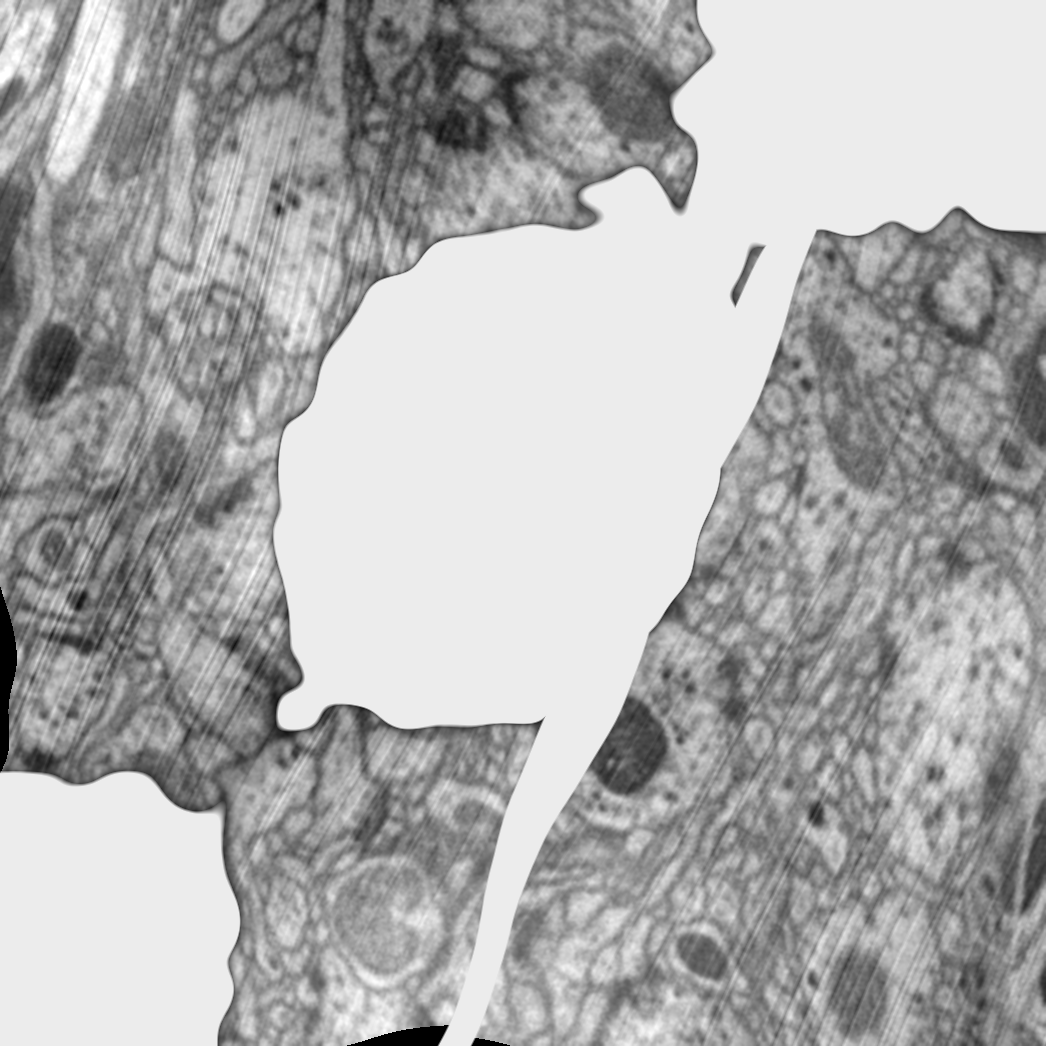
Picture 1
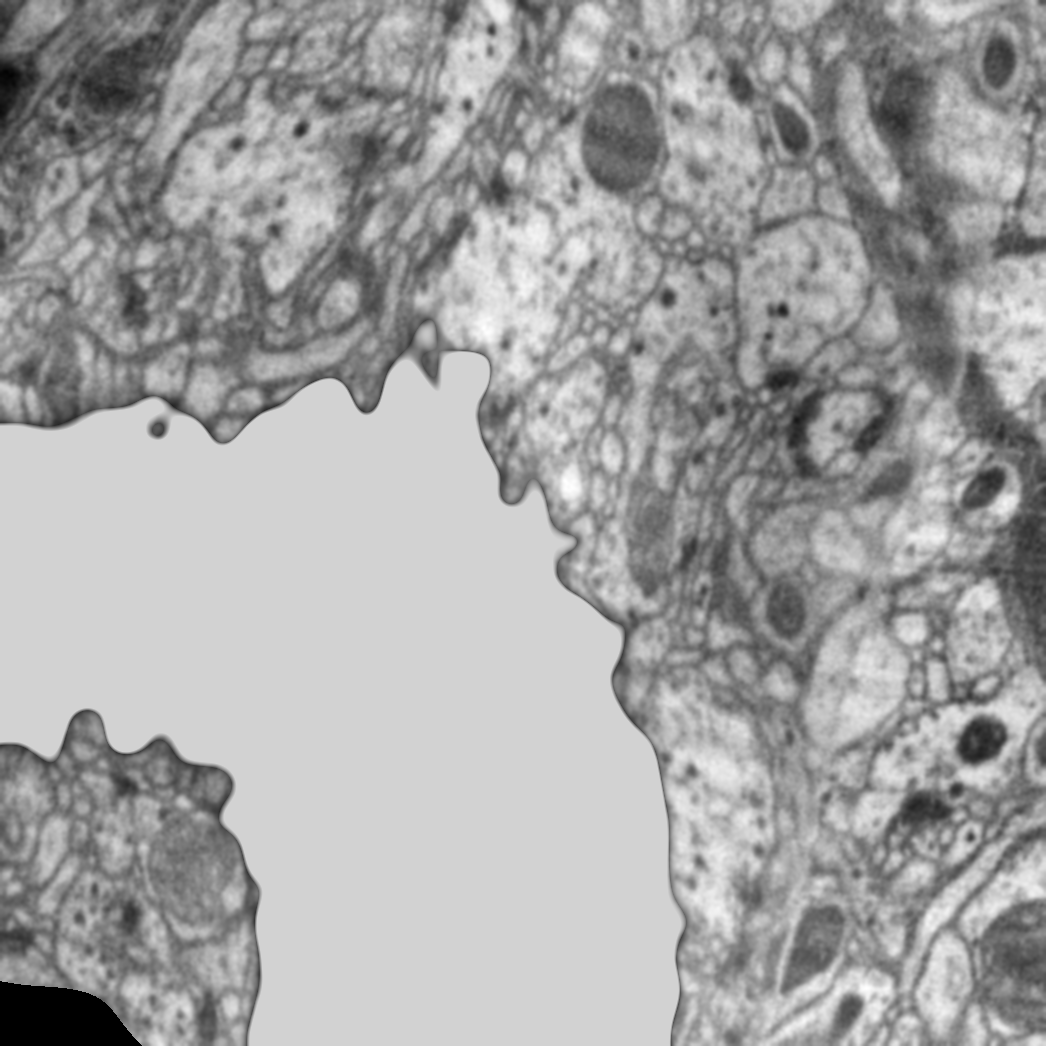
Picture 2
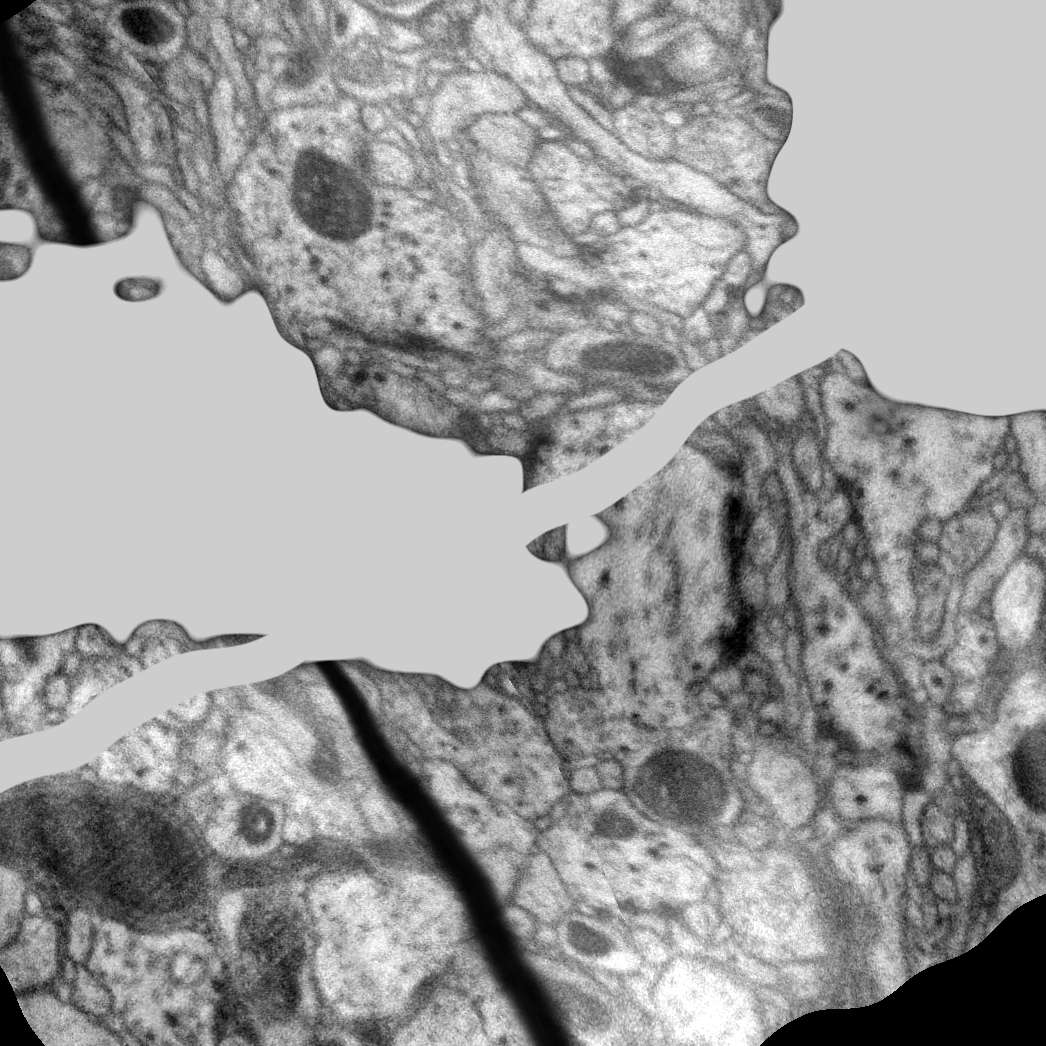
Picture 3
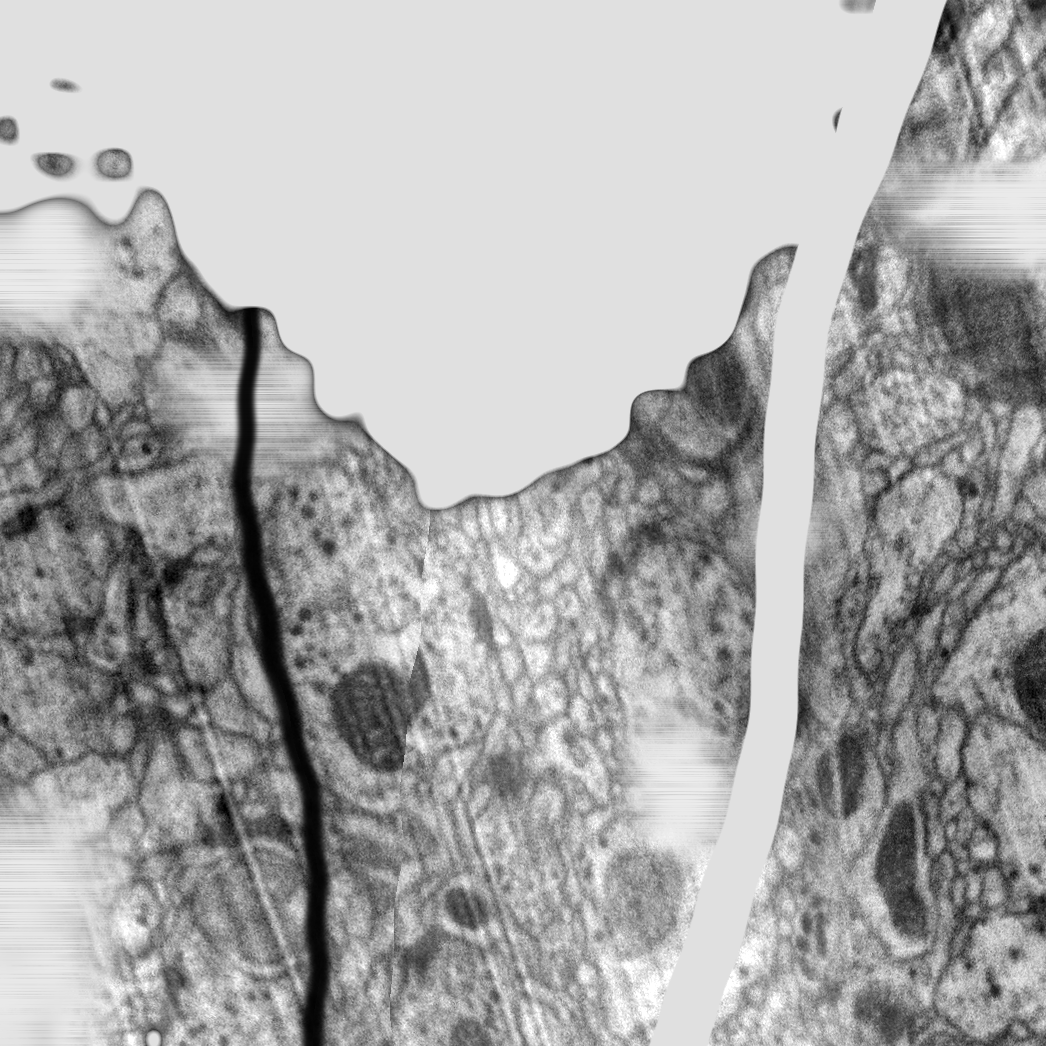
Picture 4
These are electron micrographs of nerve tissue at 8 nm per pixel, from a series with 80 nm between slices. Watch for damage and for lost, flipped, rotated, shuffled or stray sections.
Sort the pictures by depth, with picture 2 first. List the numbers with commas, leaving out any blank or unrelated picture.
2, 3, 1, 4

